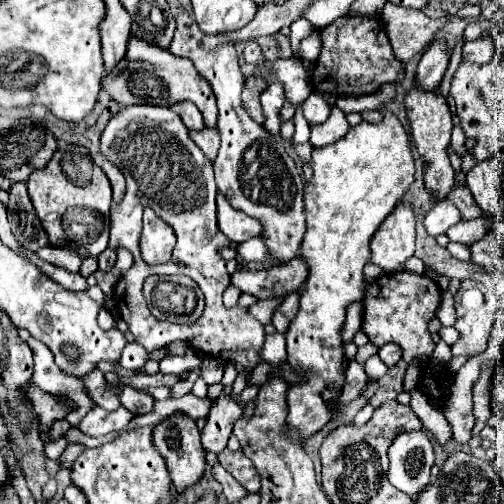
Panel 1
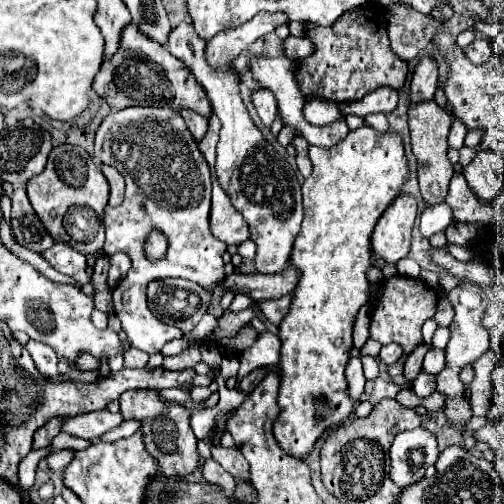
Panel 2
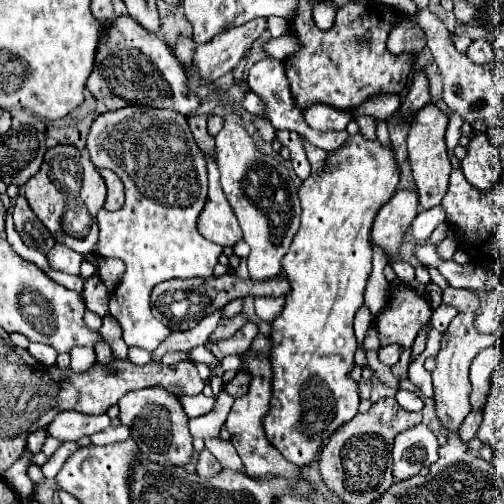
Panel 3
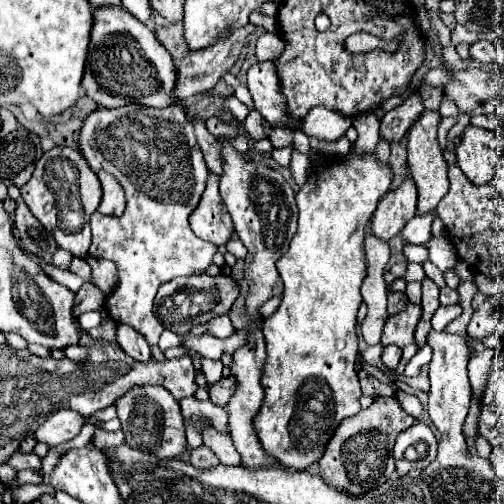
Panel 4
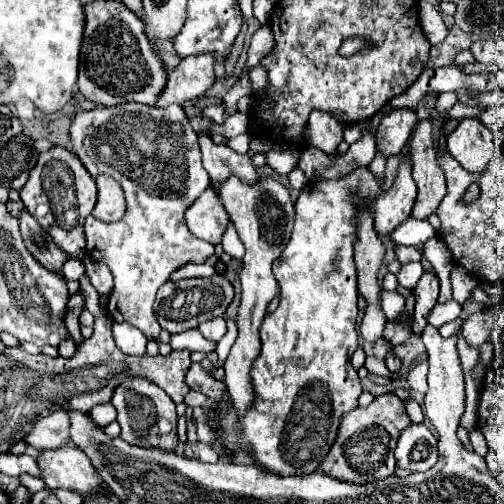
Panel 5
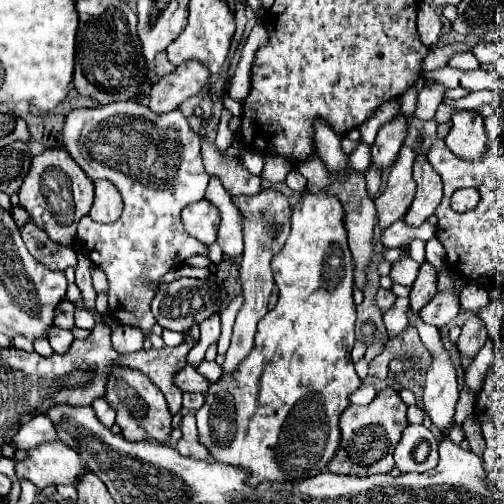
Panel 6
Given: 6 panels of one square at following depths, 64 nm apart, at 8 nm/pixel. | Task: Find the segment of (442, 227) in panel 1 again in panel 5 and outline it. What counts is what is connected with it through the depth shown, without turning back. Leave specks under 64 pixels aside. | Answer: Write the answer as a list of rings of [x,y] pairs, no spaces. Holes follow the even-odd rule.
[[[408,218],[408,220],[404,220],[404,224],[396,226],[392,230],[392,234],[388,234],[388,236],[396,246],[400,246],[400,244],[416,246],[416,244],[424,244],[426,240],[436,236],[436,230],[430,226],[428,220]]]

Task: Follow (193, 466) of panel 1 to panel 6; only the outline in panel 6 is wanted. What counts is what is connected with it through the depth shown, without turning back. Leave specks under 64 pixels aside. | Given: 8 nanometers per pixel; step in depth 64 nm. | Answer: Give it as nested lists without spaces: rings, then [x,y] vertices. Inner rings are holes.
[[[120,364],[110,366],[110,374],[106,378],[106,402],[116,412],[116,424],[122,428],[122,436],[128,440],[158,440],[168,442],[172,416],[168,412],[164,394],[154,386],[142,372],[134,368],[124,368]]]

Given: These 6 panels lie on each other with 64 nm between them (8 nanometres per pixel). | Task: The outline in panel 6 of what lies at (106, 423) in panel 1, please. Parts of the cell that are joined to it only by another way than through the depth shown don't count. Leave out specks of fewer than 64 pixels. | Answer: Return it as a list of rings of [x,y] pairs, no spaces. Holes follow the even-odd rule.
[[[36,414],[30,418],[30,422],[20,426],[20,430],[12,438],[12,444],[18,450],[28,450],[42,442],[54,442],[54,440],[56,440],[56,432],[54,432],[54,426],[48,420],[48,416]]]

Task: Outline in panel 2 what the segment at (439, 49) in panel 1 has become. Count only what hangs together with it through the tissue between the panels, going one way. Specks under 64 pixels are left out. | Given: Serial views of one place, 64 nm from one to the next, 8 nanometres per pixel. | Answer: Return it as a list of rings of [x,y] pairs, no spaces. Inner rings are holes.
[[[424,58],[416,70],[414,70],[414,78],[412,78],[412,86],[410,86],[410,104],[418,104],[418,102],[426,102],[434,98],[436,92],[436,64],[432,58]]]

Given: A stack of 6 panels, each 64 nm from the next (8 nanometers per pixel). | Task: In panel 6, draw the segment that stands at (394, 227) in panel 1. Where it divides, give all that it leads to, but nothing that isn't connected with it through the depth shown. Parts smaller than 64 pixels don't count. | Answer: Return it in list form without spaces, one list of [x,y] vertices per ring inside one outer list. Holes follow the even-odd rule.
[[[402,146],[396,162],[390,168],[386,190],[374,200],[380,228],[386,228],[392,222],[404,218],[408,206],[412,204],[416,192],[416,182],[412,178],[414,162],[416,162],[416,152],[408,146]]]

